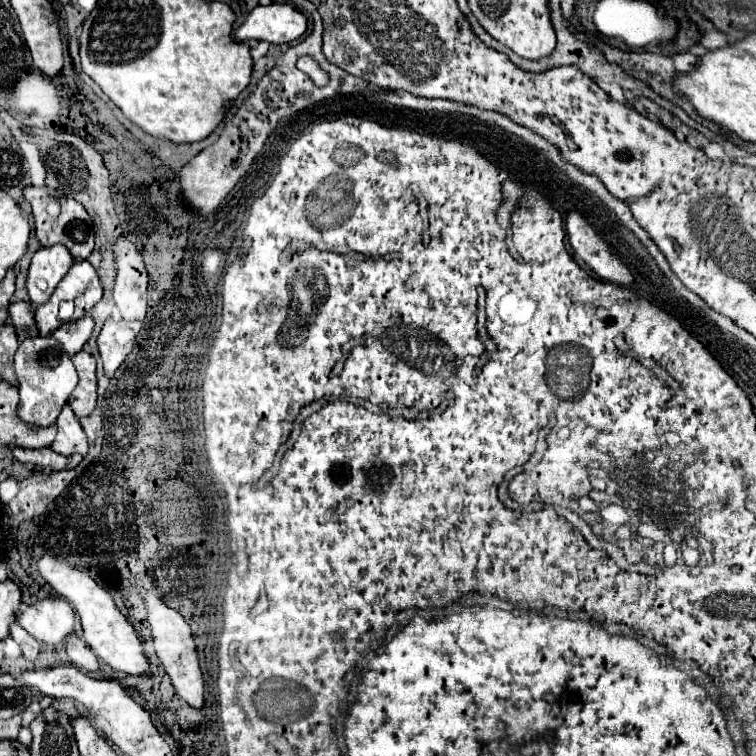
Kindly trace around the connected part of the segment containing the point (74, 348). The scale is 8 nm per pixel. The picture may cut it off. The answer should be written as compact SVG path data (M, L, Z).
M82 316L80 320L74 320L74 322L66 322L62 324L58 330L54 330L50 336L54 336L68 354L76 354L90 338L92 334L92 328L94 328L94 320L92 316Z

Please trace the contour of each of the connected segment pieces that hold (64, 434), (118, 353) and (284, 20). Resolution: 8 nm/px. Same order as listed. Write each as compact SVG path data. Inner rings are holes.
M66 404L62 408L62 414L56 420L58 426L58 434L56 440L52 442L52 450L62 454L62 456L70 456L70 454L88 454L88 438L78 422L78 416L72 412L72 408Z
M108 318L100 330L98 336L98 350L104 362L104 372L108 378L114 376L114 372L124 362L126 354L132 350L136 334L140 332L142 324L138 320L114 320Z
M272 2L268 6L256 6L244 24L234 32L238 42L264 40L270 44L284 44L300 38L306 32L306 16L292 4Z

